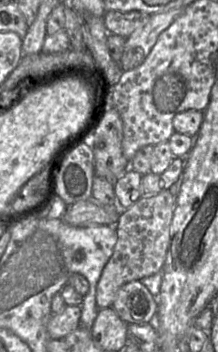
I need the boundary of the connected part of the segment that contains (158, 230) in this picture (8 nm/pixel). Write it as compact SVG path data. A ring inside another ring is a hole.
M168 190L156 195L146 195L123 210L116 224L117 242L114 252L105 265L96 287L96 304L99 309L112 307L118 289L130 281L151 276L162 271L170 244L170 227L175 198Z

